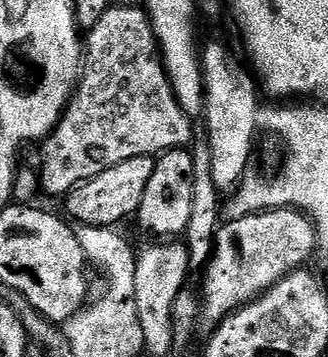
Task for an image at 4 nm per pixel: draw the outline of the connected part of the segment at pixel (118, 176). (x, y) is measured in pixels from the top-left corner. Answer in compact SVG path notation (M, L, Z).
M153 155L128 157L128 161L120 161L120 165L112 165L112 169L104 169L104 173L96 173L96 177L76 184L64 197L65 214L74 223L109 228L118 225L121 219L129 215L130 218L137 216L148 189L148 181L152 181L155 162Z

